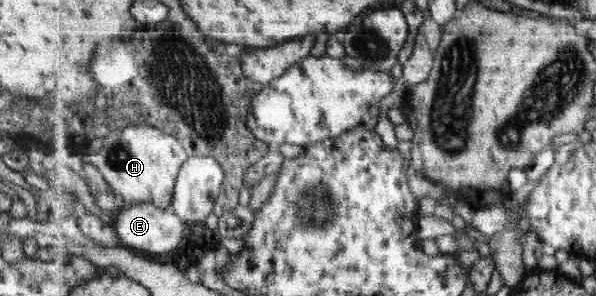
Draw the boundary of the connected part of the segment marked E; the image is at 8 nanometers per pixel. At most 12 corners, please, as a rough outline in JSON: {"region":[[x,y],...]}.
{"region":[[150,203],[125,205],[113,225],[121,245],[171,253],[187,226]]}

